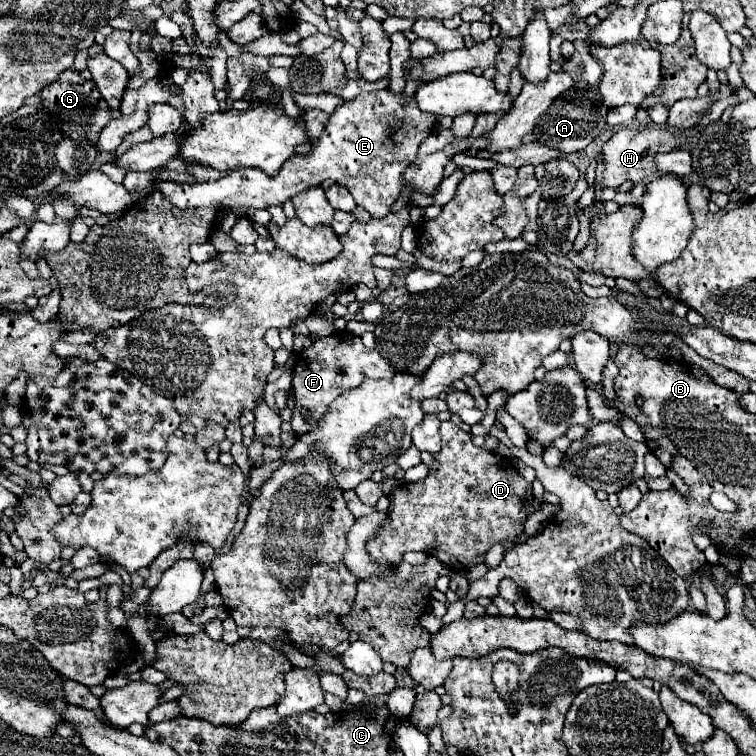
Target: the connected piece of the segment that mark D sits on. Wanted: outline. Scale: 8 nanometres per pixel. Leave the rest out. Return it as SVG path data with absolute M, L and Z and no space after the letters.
M453 421L441 423L441 439L442 448L433 455L439 467L417 483L401 483L389 495L391 507L387 527L377 537L373 537L367 547L379 565L397 565L403 559L403 553L425 551L427 555L443 561L449 569L469 569L485 561L485 553L491 545L521 535L523 523L529 517L529 509L525 509L525 493L531 493L531 483L521 477L509 459L483 447L475 447L471 441L473 435L459 429Z

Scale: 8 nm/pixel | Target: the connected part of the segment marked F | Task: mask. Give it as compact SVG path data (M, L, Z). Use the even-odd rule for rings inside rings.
M335 331L329 337L319 337L313 345L295 355L293 365L293 395L295 395L295 409L291 427L295 433L309 433L309 429L317 427L317 421L327 413L327 407L335 401L335 395L357 387L365 379L391 380L395 375L393 367L383 361L383 357L375 349L367 349L363 341L349 331ZM301 407L311 411L311 421L307 423L301 417Z

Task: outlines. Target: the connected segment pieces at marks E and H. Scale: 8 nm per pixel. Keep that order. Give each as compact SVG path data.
M389 87L379 93L361 93L353 101L345 101L335 109L317 143L305 155L293 155L277 175L261 173L261 169L235 169L219 181L179 185L165 181L161 191L167 201L179 209L223 205L231 209L257 209L289 201L295 193L331 179L349 189L357 205L367 209L371 217L385 217L405 187L405 169L415 161L417 149L429 133L435 133L437 115L421 113L415 97L393 93Z
M623 127L603 147L603 157L605 157L603 185L617 189L625 181L641 183L649 177L655 177L659 175L659 169L655 165L655 155L677 151L677 149L679 149L679 141L673 131L663 131L663 127L633 127L633 129Z

